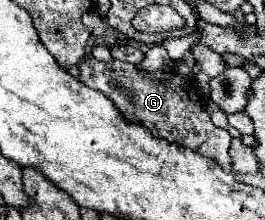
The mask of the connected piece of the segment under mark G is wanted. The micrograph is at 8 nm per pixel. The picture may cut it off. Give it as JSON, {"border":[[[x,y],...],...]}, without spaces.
{"border":[[[93,57],[83,59],[79,69],[81,69],[79,79],[87,87],[105,93],[115,103],[115,107],[123,113],[125,119],[145,125],[159,139],[191,147],[193,151],[217,161],[221,167],[231,165],[231,157],[229,157],[231,135],[225,129],[217,129],[211,123],[211,117],[203,109],[191,79],[183,79],[173,71],[149,73],[149,71],[135,69],[135,65],[131,63],[123,63],[123,61],[103,63]]]}

